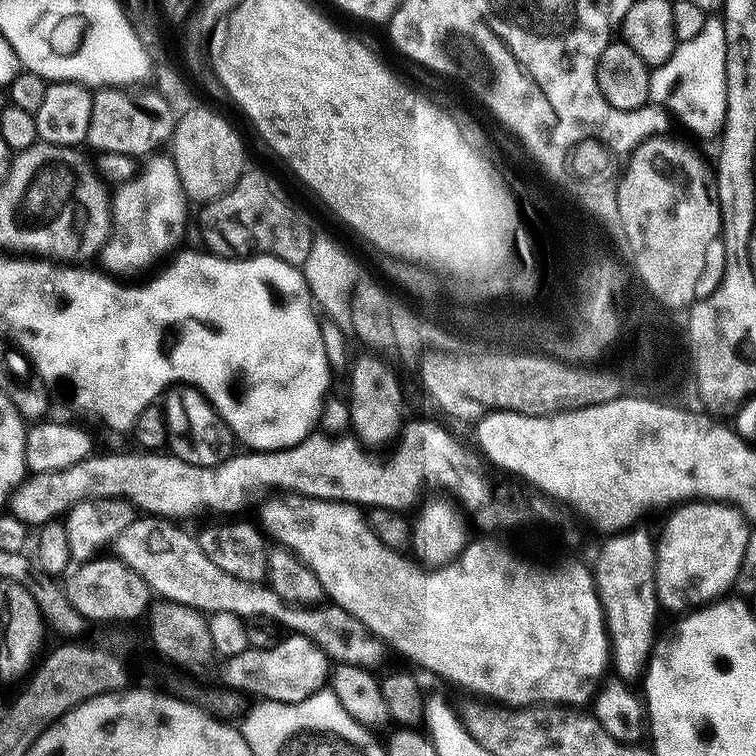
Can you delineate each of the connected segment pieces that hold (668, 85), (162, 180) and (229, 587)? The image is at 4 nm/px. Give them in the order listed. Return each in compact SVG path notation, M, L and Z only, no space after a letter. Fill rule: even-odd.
M710 14L702 34L681 41L666 63L652 71L649 101L663 106L694 134L706 140L717 139L724 129L726 110L726 42L721 15Z
M156 154L151 160L146 170L141 169L133 180L119 185L111 197L110 224L116 229L104 244L103 264L109 273L134 272L168 251L184 236L184 219L188 216L190 201L184 194L178 170L171 155Z
M141 515L132 519L130 526L118 534L114 545L115 555L134 569L148 583L149 589L160 595L161 601L185 604L203 614L225 612L257 620L273 620L289 633L310 638L328 655L329 661L375 669L386 645L365 624L358 622L354 614L331 602L289 604L286 598L274 594L267 583L242 582L242 578L226 574L226 570L214 566L214 562L202 554L199 539L176 524L179 523L168 518Z

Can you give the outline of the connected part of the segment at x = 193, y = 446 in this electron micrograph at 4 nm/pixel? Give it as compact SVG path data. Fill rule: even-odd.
M191 386L177 387L163 401L162 407L164 416L168 419L167 447L170 449L171 455L182 458L187 464L203 468L218 466L233 455L234 437L232 431L229 430L226 421L220 419L212 403L198 389Z

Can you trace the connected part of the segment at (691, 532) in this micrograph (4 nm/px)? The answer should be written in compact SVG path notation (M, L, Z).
M684 502L677 508L656 540L656 599L661 609L684 614L723 597L727 593L724 591L735 585L746 554L750 524L740 509L723 502Z

